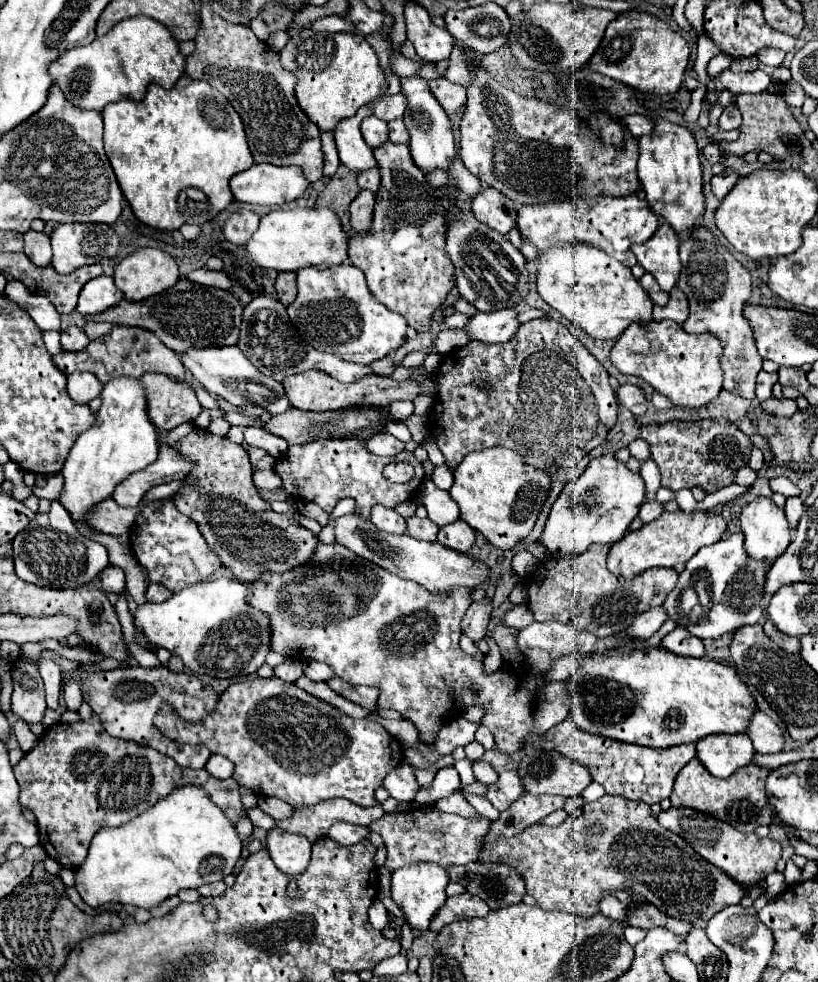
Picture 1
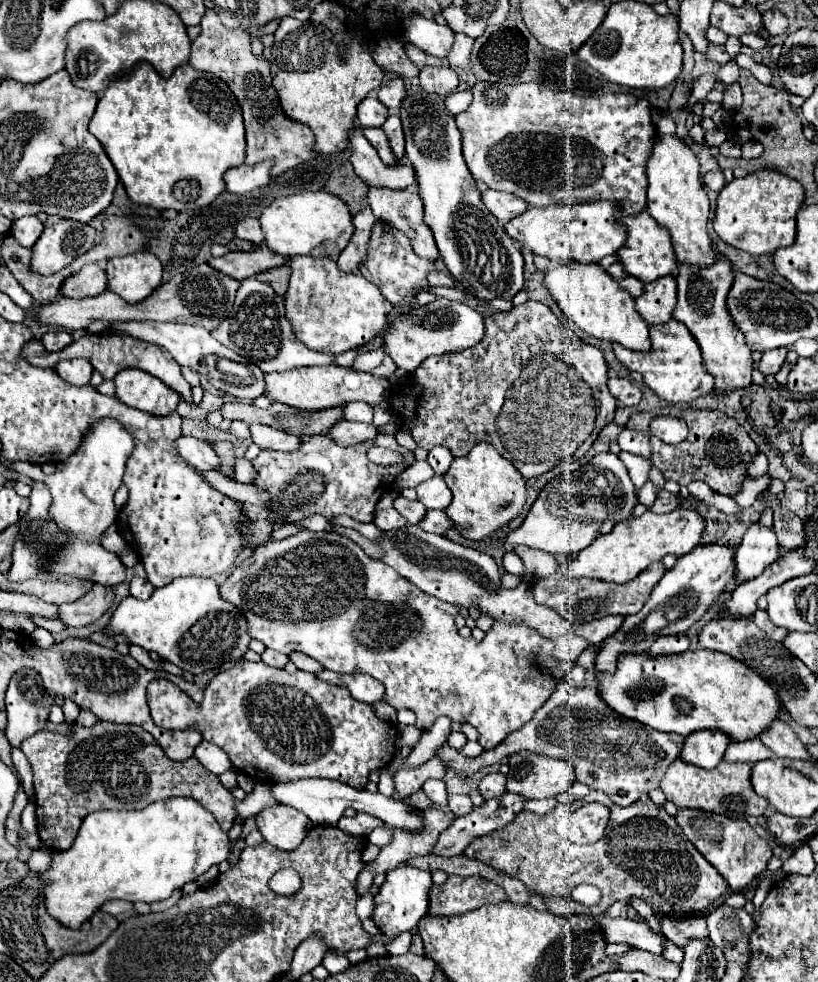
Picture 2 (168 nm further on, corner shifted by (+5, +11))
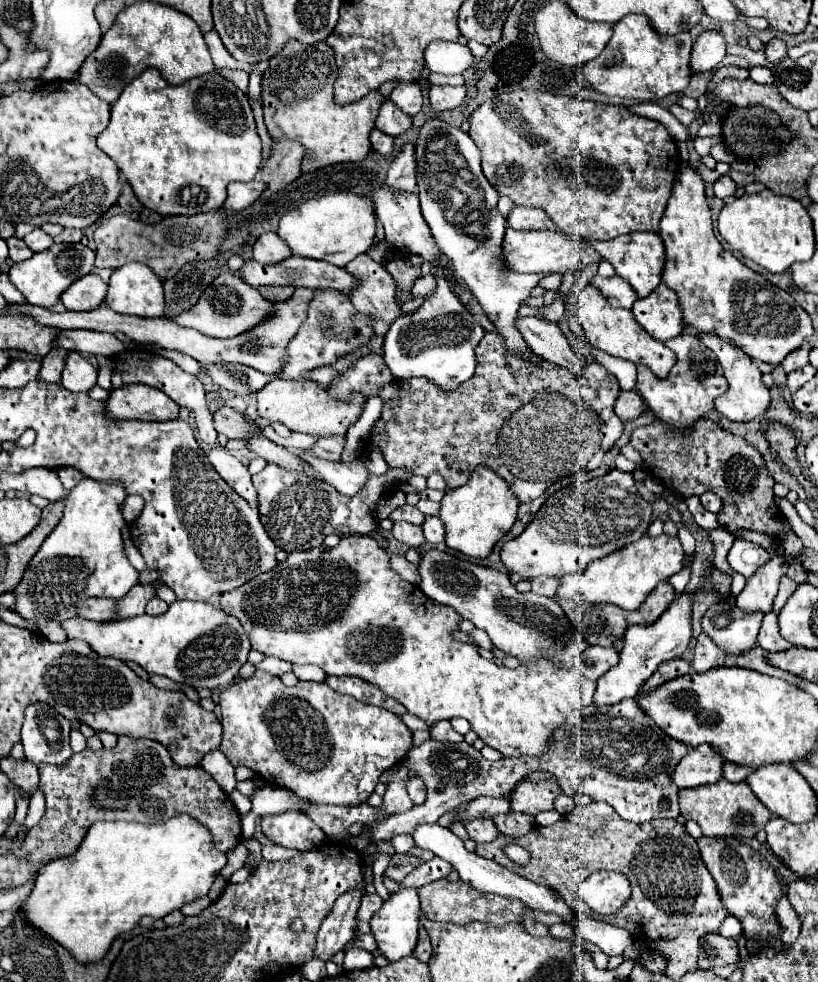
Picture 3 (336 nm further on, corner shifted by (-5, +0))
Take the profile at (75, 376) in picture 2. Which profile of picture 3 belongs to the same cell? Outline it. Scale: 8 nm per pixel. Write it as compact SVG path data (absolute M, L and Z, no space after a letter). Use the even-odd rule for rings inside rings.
M72 351L64 361L60 383L72 393L86 393L92 385L96 385L96 375L98 375L96 367L86 357Z

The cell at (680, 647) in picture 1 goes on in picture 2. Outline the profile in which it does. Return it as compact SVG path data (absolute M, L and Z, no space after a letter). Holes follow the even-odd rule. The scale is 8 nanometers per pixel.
M674 634L674 636L658 636L650 648L650 654L678 654L690 648L688 634Z

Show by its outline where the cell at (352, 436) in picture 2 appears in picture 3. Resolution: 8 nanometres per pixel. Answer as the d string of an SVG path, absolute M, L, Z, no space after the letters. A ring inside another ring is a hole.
M334 435L334 437L318 439L308 449L308 453L316 455L318 459L324 459L324 461L340 461L342 449L344 449L344 435Z

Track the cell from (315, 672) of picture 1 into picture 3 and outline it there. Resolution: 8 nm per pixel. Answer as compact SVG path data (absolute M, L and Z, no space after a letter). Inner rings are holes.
M294 665L294 675L300 681L324 681L326 673L318 665Z

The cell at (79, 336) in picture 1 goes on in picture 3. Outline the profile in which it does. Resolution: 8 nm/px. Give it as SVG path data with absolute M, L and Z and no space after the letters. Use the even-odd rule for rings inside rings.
M52 349L42 359L38 381L42 381L42 383L60 383L60 373L62 373L62 367L64 367L66 353L68 351L64 351L64 349Z

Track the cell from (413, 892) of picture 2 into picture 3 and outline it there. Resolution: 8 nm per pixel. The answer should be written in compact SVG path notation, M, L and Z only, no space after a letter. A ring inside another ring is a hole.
M404 889L398 891L394 895L390 895L390 899L384 901L384 905L380 907L380 911L370 919L370 931L376 939L378 951L388 959L388 961L398 961L402 957L412 955L416 941L418 941L418 921L420 921L420 899L418 899L418 891L416 889Z

